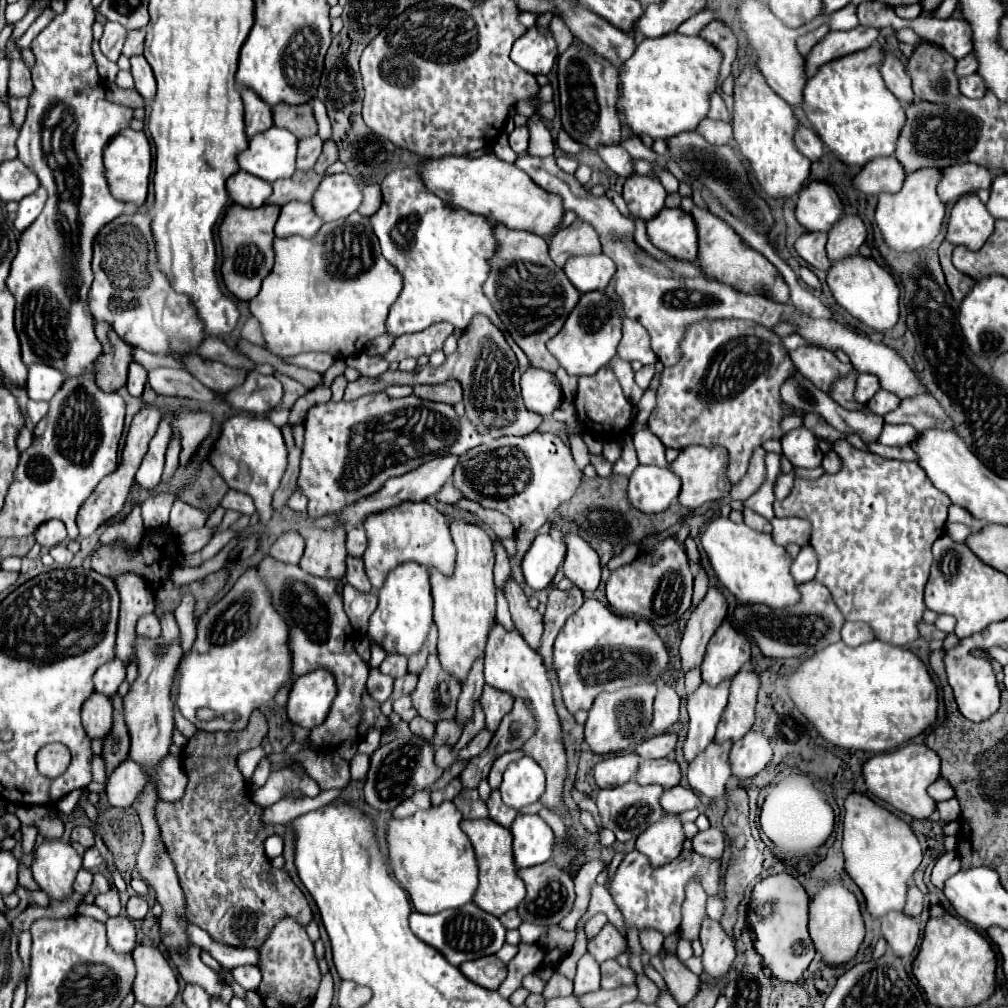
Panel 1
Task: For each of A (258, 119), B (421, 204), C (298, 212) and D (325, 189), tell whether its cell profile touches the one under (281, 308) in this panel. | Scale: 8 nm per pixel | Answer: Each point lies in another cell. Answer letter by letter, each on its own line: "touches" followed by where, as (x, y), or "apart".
A: apart
B: touches (392, 265)
C: touches (301, 235)
D: touches (342, 218)

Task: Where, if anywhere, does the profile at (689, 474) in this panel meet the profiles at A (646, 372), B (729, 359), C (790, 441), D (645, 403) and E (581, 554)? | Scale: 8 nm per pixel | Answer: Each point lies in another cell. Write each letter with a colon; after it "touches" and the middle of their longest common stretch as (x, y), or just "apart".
A: apart
B: touches (714, 446)
C: apart
D: apart
E: apart

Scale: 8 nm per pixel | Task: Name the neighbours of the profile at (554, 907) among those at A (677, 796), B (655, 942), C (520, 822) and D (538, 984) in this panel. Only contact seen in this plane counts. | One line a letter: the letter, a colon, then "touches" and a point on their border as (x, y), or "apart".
A: apart
B: apart
C: touches (534, 864)
D: apart

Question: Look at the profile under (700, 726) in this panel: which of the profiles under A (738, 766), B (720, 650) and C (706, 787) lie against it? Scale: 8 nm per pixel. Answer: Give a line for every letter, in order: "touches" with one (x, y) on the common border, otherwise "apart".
A: apart
B: touches (716, 684)
C: touches (701, 750)

